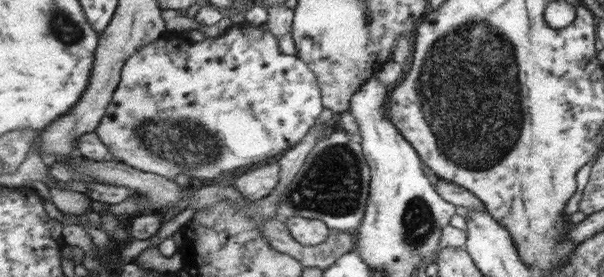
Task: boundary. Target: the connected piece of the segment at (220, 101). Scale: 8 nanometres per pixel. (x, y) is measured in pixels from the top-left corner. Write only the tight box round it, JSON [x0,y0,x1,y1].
[96,25,321,180]

